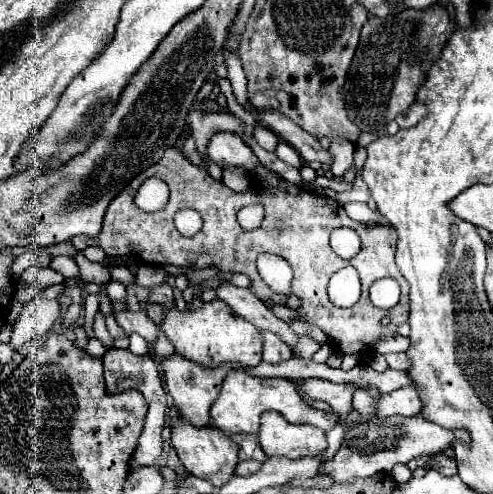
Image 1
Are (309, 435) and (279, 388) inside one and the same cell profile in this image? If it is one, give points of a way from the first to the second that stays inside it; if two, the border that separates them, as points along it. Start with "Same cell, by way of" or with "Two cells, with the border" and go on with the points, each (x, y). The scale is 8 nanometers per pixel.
Two cells, with the border (258, 435), (260, 417), (268, 411), (282, 414), (283, 418), (290, 423), (311, 424), (324, 430), (326, 433)

